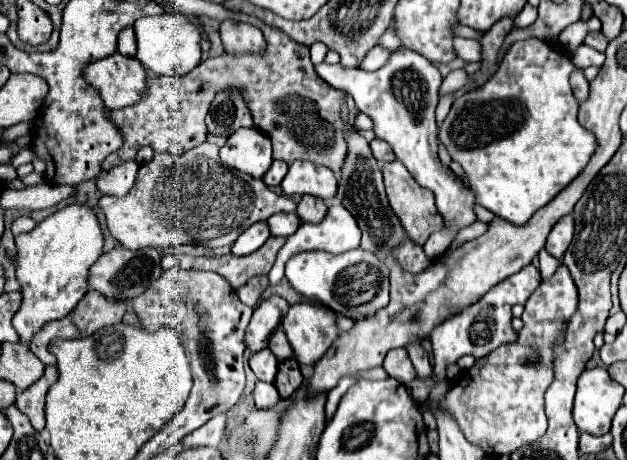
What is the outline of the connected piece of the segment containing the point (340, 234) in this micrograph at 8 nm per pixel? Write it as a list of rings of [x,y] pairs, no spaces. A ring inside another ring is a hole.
[[[341,204],[329,206],[327,216],[325,216],[319,224],[303,222],[303,224],[299,226],[299,230],[297,230],[293,236],[287,238],[285,246],[283,246],[281,252],[277,254],[275,266],[273,266],[271,272],[269,272],[269,286],[275,286],[275,284],[281,282],[281,278],[283,278],[283,266],[285,266],[285,262],[287,262],[293,254],[299,254],[299,252],[305,252],[305,250],[325,250],[325,252],[331,252],[331,254],[341,254],[341,252],[359,248],[359,240],[361,240],[361,230],[357,228],[357,222],[353,220],[351,212],[345,210]]]

